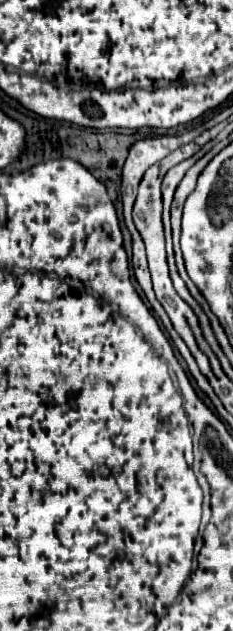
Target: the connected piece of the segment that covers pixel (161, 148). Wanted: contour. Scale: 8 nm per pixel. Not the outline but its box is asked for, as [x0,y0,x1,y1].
[122,131,198,185]

